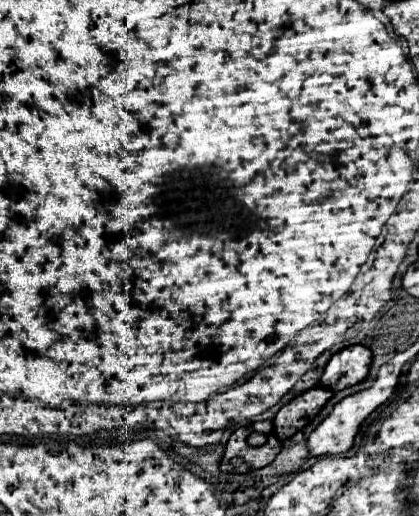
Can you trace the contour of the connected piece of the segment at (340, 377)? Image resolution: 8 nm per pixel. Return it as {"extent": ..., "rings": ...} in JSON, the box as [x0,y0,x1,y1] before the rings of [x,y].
{"extent":[320,344,372,392],"rings":[[[362,344],[348,346],[332,356],[328,366],[324,368],[320,384],[334,392],[354,386],[368,376],[370,364],[372,364],[372,350],[368,346]]]}

